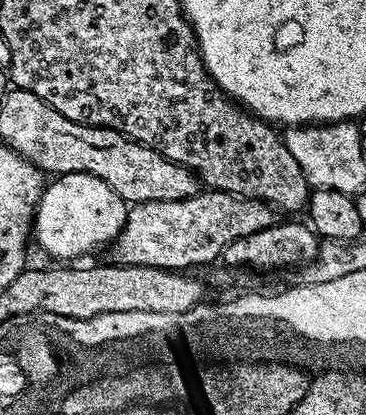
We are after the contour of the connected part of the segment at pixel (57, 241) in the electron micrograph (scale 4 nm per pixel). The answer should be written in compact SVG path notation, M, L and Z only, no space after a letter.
M63 173L56 179L50 180L45 187L45 194L41 197L41 204L37 206L35 218L35 241L41 244L41 249L45 253L50 253L53 257L62 257L62 262L69 263L72 257L81 257L84 253L89 253L92 249L108 246L116 241L121 234L121 229L125 226L125 214L127 212L127 202L114 191L110 185L103 183L90 173Z

